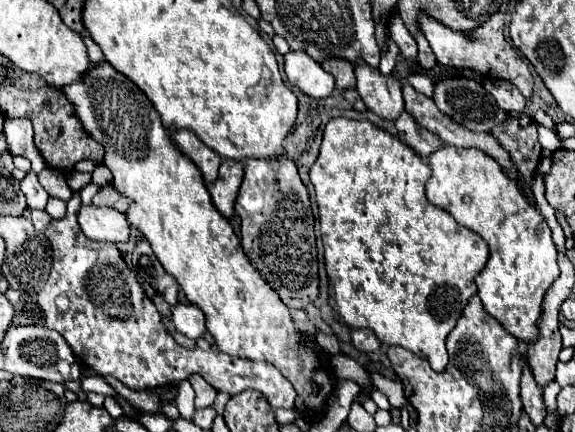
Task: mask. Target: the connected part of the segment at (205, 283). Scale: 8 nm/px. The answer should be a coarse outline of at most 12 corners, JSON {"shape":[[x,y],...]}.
{"shape":[[108,61],[62,87],[128,223],[188,301],[172,323],[272,361],[332,379],[150,99]]}

